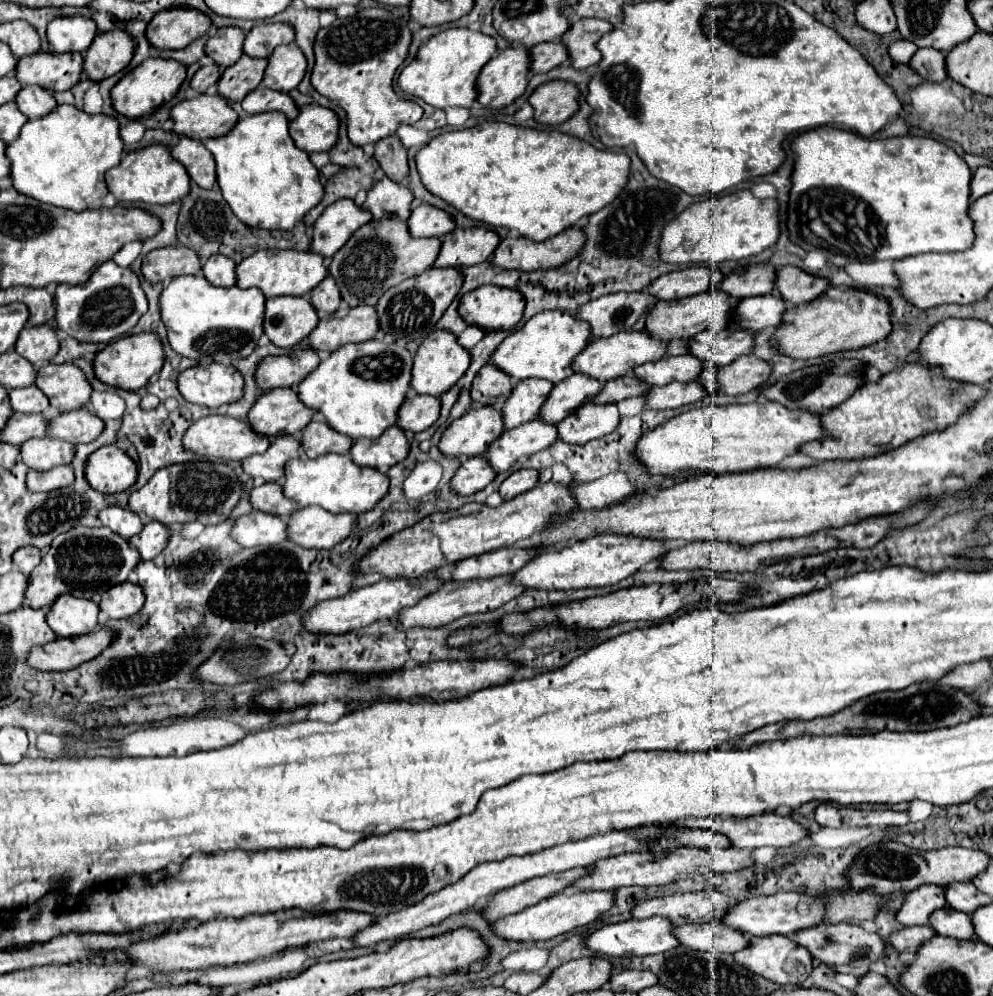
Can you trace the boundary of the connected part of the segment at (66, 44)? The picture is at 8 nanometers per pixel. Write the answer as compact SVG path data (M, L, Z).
M87 16L55 18L47 26L47 38L55 52L85 52L97 34L95 20Z

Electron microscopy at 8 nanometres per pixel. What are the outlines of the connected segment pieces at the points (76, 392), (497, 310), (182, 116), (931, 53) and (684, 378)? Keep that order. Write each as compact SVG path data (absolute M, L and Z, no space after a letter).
M47 364L39 370L35 382L49 398L49 404L59 412L83 408L93 394L93 388L75 364Z
M479 286L461 298L459 314L467 324L483 330L511 330L523 318L525 300L519 290Z
M201 94L197 98L191 100L183 100L179 102L173 110L171 110L171 120L175 120L175 128L173 132L207 142L209 138L217 138L217 136L225 136L227 132L231 132L235 128L235 124L239 122L239 114L233 110L233 106L229 104L229 100L225 100L223 96L209 96L209 94Z
M919 48L911 58L911 68L929 82L941 82L947 78L945 54L935 48Z
M683 354L683 356L665 356L657 362L643 364L641 368L635 368L635 376L645 380L651 386L665 386L673 380L677 382L691 382L701 376L705 368L705 362L701 362L697 356Z

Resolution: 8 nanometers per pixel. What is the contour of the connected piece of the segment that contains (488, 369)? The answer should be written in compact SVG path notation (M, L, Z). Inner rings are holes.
M489 362L475 376L473 388L471 388L471 398L475 404L497 406L509 398L511 390L513 390L511 376Z

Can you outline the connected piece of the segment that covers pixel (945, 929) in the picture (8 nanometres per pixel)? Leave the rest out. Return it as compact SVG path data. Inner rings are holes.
M941 908L939 912L931 914L931 926L941 936L951 936L957 940L977 940L973 922L967 914L955 912L953 908Z

